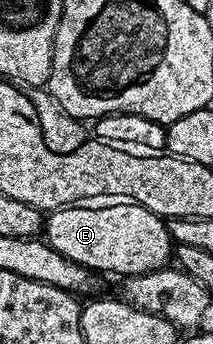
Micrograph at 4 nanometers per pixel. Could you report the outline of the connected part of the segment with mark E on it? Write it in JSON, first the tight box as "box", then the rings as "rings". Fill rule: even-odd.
{"box":[44,203,172,278],"rings":[[[102,203],[92,209],[79,205],[55,209],[45,218],[44,240],[53,249],[60,251],[60,255],[88,267],[91,271],[97,271],[99,274],[122,273],[123,278],[156,271],[163,268],[169,262],[166,260],[171,260],[172,257],[172,242],[167,222],[142,205],[133,203]]]}

